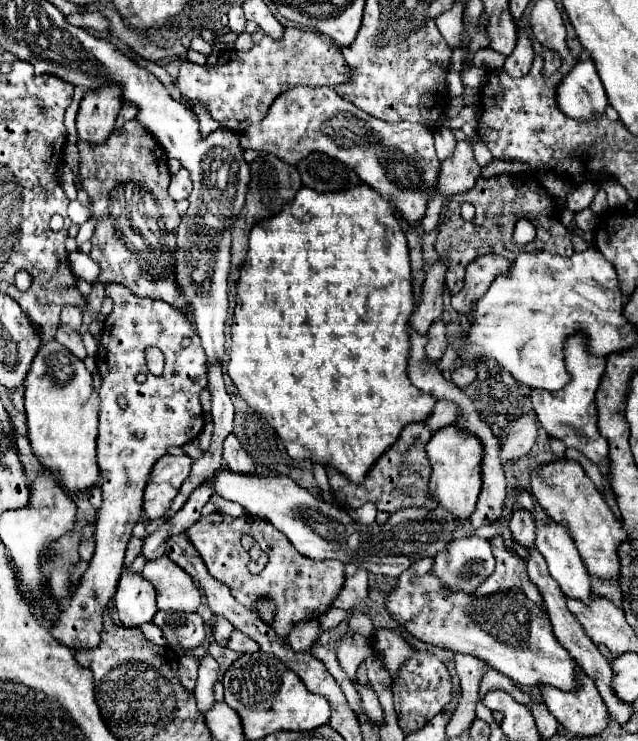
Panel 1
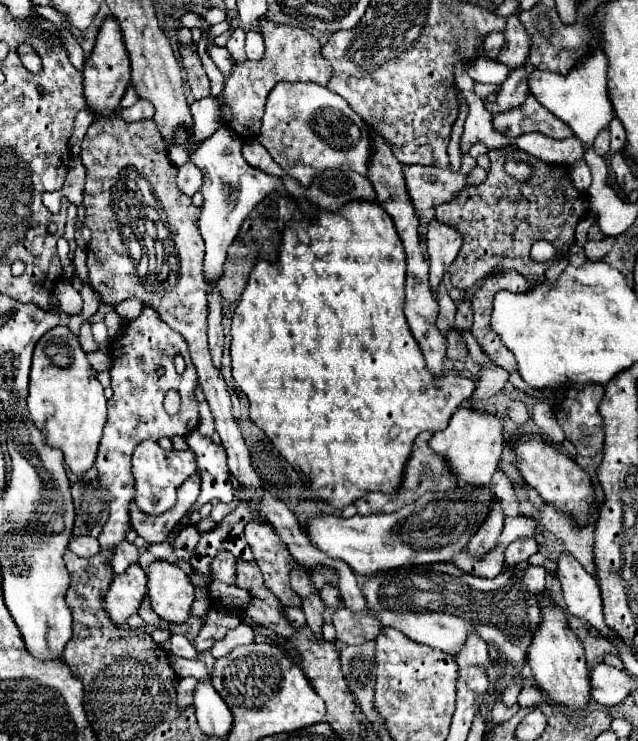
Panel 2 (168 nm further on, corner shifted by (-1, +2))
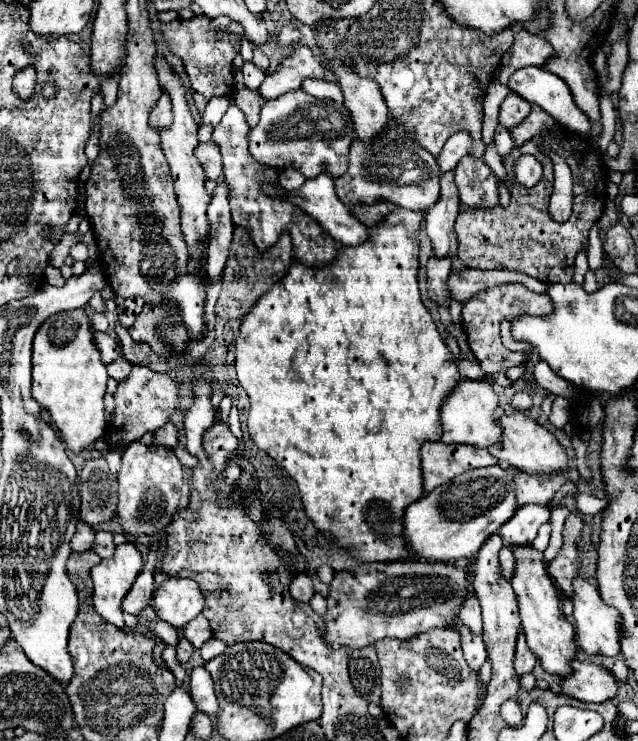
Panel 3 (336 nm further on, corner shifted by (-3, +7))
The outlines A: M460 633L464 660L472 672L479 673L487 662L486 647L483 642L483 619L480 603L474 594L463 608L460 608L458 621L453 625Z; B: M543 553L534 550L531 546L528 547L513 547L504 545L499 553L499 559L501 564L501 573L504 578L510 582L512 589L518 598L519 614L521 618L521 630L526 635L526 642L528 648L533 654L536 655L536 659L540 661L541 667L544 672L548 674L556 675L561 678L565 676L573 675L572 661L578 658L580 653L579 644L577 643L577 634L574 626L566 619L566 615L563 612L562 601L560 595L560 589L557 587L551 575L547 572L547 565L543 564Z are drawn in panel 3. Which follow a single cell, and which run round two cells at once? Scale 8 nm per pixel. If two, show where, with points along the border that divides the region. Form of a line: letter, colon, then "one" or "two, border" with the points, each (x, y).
A: two, border (458, 622), (473, 634), (481, 636)
B: two, border (513, 547), (512, 553), (515, 558), (515, 569), (509, 581)

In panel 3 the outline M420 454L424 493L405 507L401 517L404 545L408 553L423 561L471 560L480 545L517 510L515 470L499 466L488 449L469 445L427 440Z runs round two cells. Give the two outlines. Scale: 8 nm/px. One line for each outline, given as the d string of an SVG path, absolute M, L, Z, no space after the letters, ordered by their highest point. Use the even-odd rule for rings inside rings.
M427 440L421 447L421 469L425 494L454 479L455 476L475 468L498 465L488 449L462 444L444 444Z
M499 465L467 470L409 504L401 517L401 535L408 553L430 562L471 560L480 545L517 510L514 474L515 470Z

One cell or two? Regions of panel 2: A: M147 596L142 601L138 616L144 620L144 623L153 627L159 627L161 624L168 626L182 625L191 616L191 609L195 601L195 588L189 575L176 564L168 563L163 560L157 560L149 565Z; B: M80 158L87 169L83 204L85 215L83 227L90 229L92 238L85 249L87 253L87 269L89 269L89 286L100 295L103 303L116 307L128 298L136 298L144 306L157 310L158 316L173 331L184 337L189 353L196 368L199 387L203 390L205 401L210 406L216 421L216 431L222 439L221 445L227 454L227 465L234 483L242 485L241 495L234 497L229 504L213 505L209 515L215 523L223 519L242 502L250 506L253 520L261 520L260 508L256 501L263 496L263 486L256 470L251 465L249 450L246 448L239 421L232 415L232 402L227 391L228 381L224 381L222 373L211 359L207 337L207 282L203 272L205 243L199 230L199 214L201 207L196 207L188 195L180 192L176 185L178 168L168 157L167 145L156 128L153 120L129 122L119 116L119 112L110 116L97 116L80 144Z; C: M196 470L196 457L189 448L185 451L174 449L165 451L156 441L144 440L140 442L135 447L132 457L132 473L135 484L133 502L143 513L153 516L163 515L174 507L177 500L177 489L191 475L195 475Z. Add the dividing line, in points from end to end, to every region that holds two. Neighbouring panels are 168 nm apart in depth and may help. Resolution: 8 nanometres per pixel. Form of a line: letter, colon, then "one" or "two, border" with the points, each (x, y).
A: two, border (147, 596), (151, 609), (163, 623)
B: one
C: one

